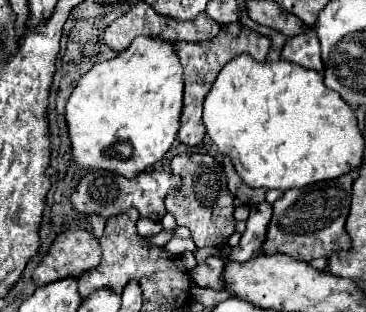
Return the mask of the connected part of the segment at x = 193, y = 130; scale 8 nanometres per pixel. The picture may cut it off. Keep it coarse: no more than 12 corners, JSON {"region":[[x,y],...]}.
{"region":[[235,22],[209,42],[177,42],[185,68],[179,140],[205,138],[203,100],[221,68],[249,54],[263,62],[269,40]]}

